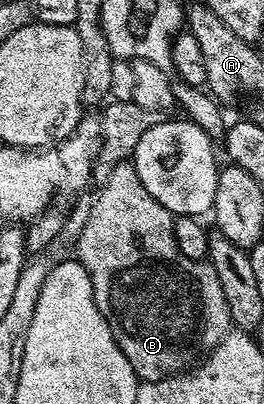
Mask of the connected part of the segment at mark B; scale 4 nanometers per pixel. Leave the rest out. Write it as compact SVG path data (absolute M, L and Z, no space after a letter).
M125 162L107 169L105 176L108 177L105 178L104 185L101 186L100 193L96 196L96 201L87 205L86 226L82 226L82 234L76 239L74 256L86 270L86 274L90 274L90 286L94 290L94 302L98 306L98 310L102 310L102 318L106 318L106 322L114 334L114 342L118 342L118 350L122 350L122 354L126 354L126 362L130 362L130 366L134 366L134 374L137 380L141 382L165 380L168 376L189 371L201 357L211 353L212 349L220 345L221 340L228 335L233 327L230 310L226 306L226 298L222 294L218 274L214 274L214 266L209 264L207 259L191 260L186 258L182 254L182 250L178 250L178 242L174 238L174 230L172 229L174 217L171 212L166 210L166 206L162 206L162 202L158 202L150 194L150 190L146 190L146 186L142 186L142 178L138 178L135 163Z

